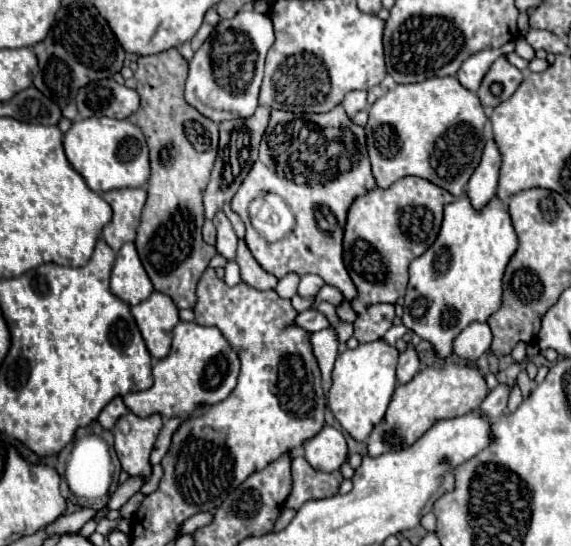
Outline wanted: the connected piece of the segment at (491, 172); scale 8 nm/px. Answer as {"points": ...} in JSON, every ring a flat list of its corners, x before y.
{"points":[[488,139,482,159,466,185,466,195,470,195,470,201,474,203,474,207,484,207,496,195,500,163,502,159,500,159,498,147,494,139]]}

